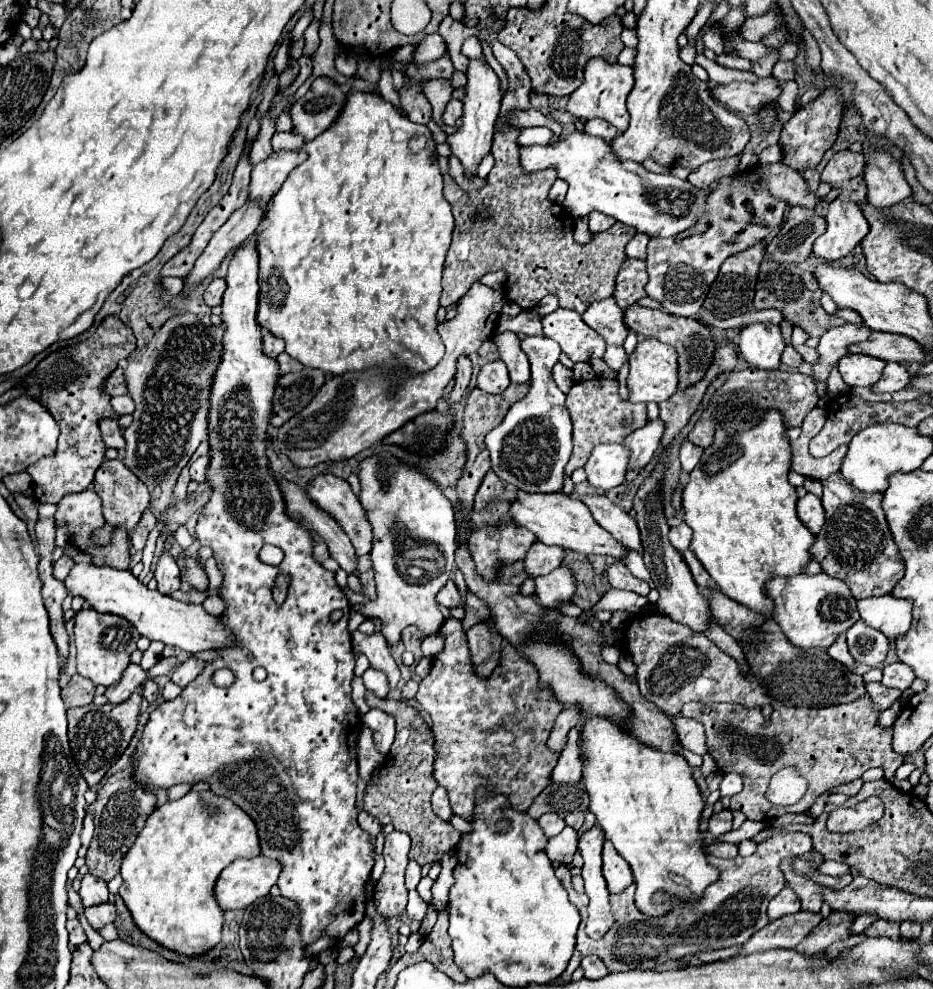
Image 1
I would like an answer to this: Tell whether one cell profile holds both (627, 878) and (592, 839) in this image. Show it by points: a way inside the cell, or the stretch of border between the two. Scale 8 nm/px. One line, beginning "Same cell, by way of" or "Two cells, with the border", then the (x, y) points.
Two cells, with the border (610, 894), (602, 871), (602, 849), (606, 839), (611, 840), (617, 852), (629, 863), (633, 871), (634, 881)

